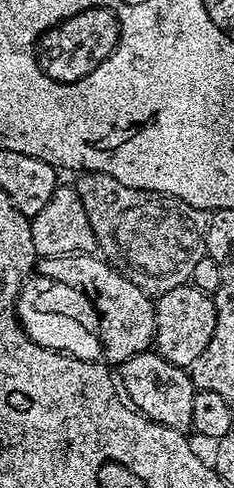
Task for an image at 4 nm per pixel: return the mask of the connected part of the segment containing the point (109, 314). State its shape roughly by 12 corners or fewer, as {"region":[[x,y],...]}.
{"region":[[99,254],[38,271],[94,301],[105,364],[153,346],[156,309]]}

